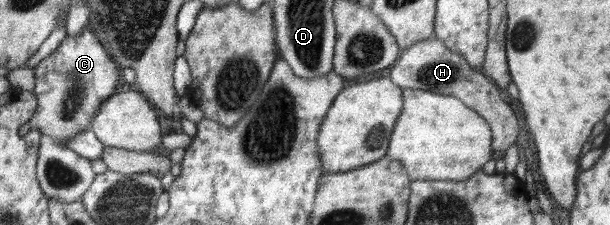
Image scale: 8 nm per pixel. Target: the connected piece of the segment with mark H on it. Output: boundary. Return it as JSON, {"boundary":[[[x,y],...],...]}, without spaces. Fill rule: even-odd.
{"boundary":[[[436,37],[419,41],[400,52],[398,59],[387,70],[389,78],[402,89],[422,89],[432,93],[457,97],[464,105],[473,109],[486,120],[492,130],[493,151],[505,151],[516,143],[521,129],[515,108],[502,99],[501,89],[482,71],[468,65],[459,53],[450,51],[442,40]]]}

